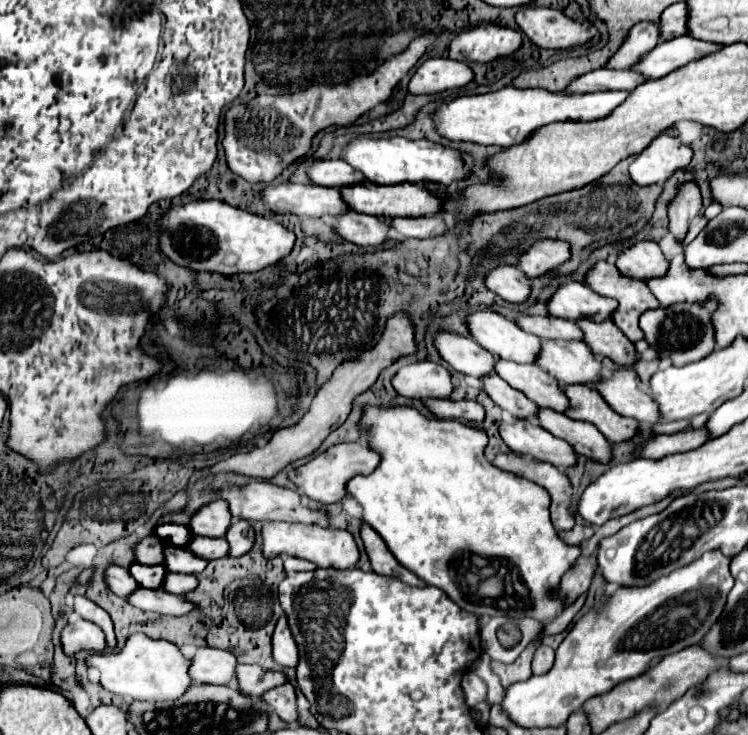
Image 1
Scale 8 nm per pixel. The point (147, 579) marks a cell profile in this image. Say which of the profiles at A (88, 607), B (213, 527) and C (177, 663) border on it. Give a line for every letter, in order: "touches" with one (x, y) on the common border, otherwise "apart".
A: apart
B: apart
C: apart

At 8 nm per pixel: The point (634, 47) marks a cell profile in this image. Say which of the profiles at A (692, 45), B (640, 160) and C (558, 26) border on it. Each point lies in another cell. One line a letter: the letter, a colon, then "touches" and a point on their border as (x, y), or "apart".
A: touches (642, 55)
B: apart
C: apart

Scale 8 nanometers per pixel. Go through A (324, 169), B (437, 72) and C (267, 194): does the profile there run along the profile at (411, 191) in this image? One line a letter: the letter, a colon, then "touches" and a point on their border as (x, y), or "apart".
A: touches (350, 184)
B: apart
C: touches (342, 198)

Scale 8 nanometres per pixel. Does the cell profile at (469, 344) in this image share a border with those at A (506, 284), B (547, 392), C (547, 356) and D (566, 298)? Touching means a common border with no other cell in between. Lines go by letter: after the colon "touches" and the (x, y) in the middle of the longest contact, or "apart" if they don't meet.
A: apart
B: touches (494, 364)
C: apart
D: apart

